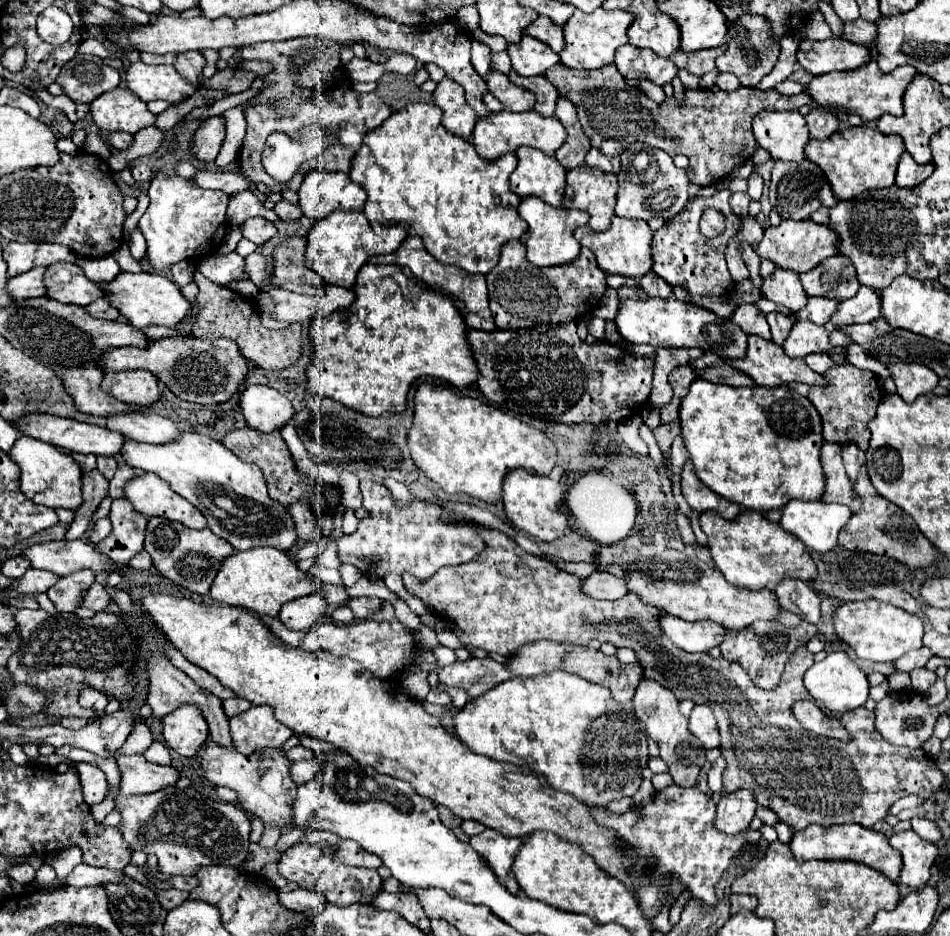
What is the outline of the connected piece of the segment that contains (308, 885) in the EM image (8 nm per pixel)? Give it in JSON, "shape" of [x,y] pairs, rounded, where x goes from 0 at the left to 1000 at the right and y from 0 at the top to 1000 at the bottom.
{"shape":[[[339,901],[307,903],[301,911],[297,911],[297,916],[293,920],[293,931],[299,939],[314,943],[318,950],[333,950],[333,952],[341,954],[341,958],[349,967],[366,969],[373,965],[379,965],[379,967],[392,965],[394,956],[398,956],[402,952],[402,937],[398,935],[398,931],[354,924],[354,920],[349,916],[352,916],[352,907],[347,903],[339,903]]]}

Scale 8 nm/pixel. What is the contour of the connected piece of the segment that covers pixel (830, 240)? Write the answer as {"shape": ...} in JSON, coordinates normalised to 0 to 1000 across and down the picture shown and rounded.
{"shape":[[[823,236],[819,243],[806,243],[804,253],[800,260],[794,260],[792,266],[800,277],[813,279],[821,287],[834,287],[838,292],[853,290],[861,281],[865,281],[869,275],[880,272],[880,249],[872,245],[872,240],[861,240],[855,236]]]}

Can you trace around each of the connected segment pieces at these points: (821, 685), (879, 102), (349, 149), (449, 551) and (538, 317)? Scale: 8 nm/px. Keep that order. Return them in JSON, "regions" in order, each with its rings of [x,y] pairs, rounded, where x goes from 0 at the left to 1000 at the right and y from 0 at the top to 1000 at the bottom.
{"regions":[[[[888,696],[872,698],[867,706],[857,708],[846,721],[846,732],[859,749],[865,749],[867,755],[878,762],[891,762],[907,755],[914,747],[914,725]]],[[[918,54],[918,63],[914,69],[909,69],[905,74],[888,76],[888,78],[869,78],[867,82],[857,82],[848,91],[848,99],[863,114],[882,114],[886,119],[909,125],[909,129],[922,129],[933,121],[937,121],[937,123],[952,121],[949,119],[949,101],[952,101],[952,95],[956,93],[956,89],[960,87],[962,78],[964,76],[956,69],[941,74],[939,78],[926,78],[926,74],[922,69],[922,54]]],[[[314,40],[305,44],[282,44],[265,50],[253,52],[253,65],[272,63],[272,65],[284,65],[288,69],[288,76],[278,82],[278,93],[272,104],[265,106],[265,114],[259,116],[259,149],[253,159],[253,181],[255,185],[267,193],[267,196],[280,196],[291,206],[297,206],[299,202],[314,204],[316,193],[303,193],[299,200],[295,200],[293,193],[288,193],[280,181],[276,178],[276,159],[278,151],[286,142],[303,142],[312,144],[316,136],[337,131],[341,138],[354,142],[356,153],[354,157],[341,161],[337,168],[324,172],[322,185],[328,181],[341,181],[341,183],[360,183],[366,185],[368,172],[375,166],[375,161],[381,155],[383,144],[389,138],[396,138],[413,119],[394,101],[394,99],[375,99],[368,93],[368,87],[358,72],[358,48],[354,44],[341,44],[335,40]]],[[[392,512],[379,514],[379,525],[387,552],[377,559],[371,572],[360,572],[354,580],[358,601],[375,604],[389,619],[402,619],[406,612],[423,614],[427,610],[440,621],[448,621],[463,606],[495,599],[512,584],[501,567],[501,559],[486,554],[474,544],[448,535],[415,535],[413,527],[402,516]]],[[[537,257],[528,266],[528,275],[524,283],[512,294],[516,330],[518,330],[522,349],[541,354],[541,351],[552,351],[562,347],[608,343],[632,326],[632,319],[638,311],[636,296],[638,294],[634,287],[629,287],[621,266],[613,264],[606,279],[598,283],[564,287],[554,279],[552,260]]]]}

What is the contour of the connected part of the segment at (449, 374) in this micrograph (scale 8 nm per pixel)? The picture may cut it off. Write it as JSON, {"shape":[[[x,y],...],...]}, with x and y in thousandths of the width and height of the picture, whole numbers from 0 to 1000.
{"shape":[[[383,283],[377,290],[373,313],[375,322],[366,326],[366,330],[356,330],[345,341],[341,341],[343,343],[337,358],[336,340],[332,339],[327,343],[325,357],[331,380],[322,394],[324,418],[356,428],[387,446],[400,446],[425,441],[429,416],[442,401],[463,403],[482,416],[491,416],[501,407],[503,394],[491,366],[493,351],[474,319],[446,307],[419,283]]]}

